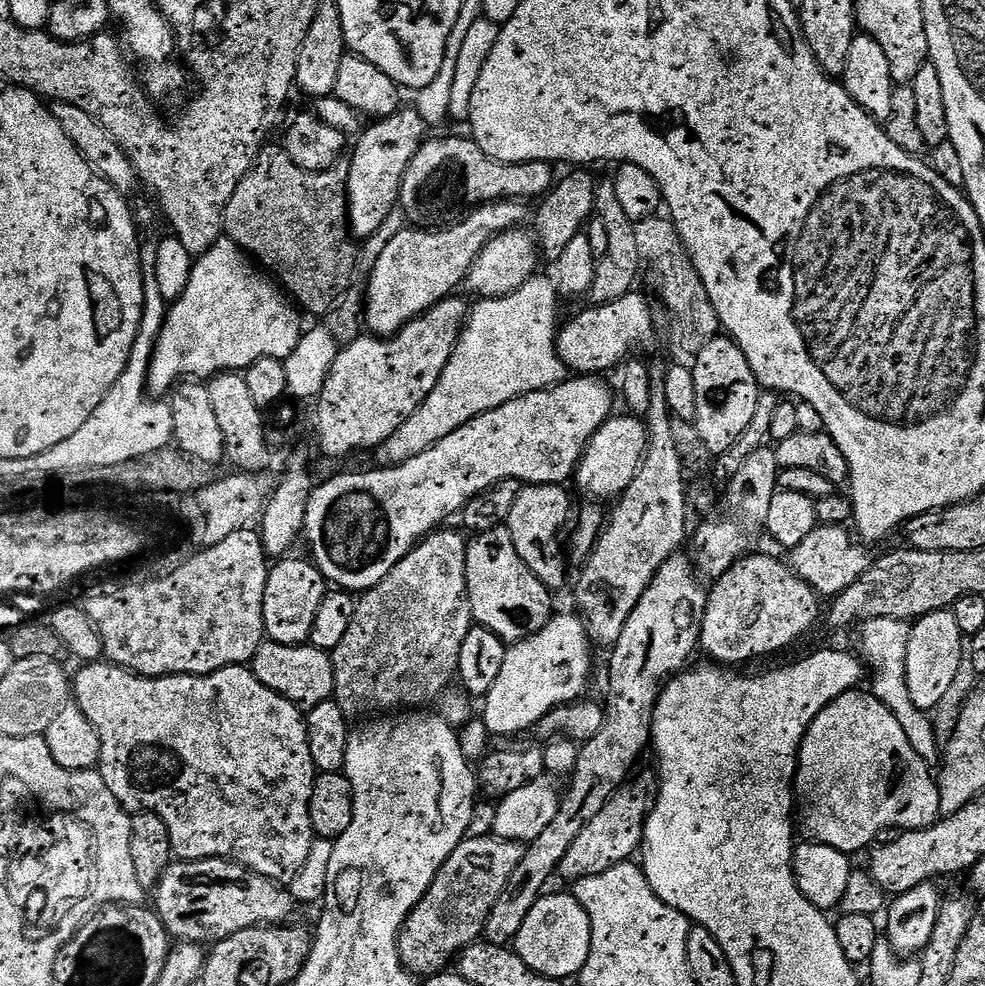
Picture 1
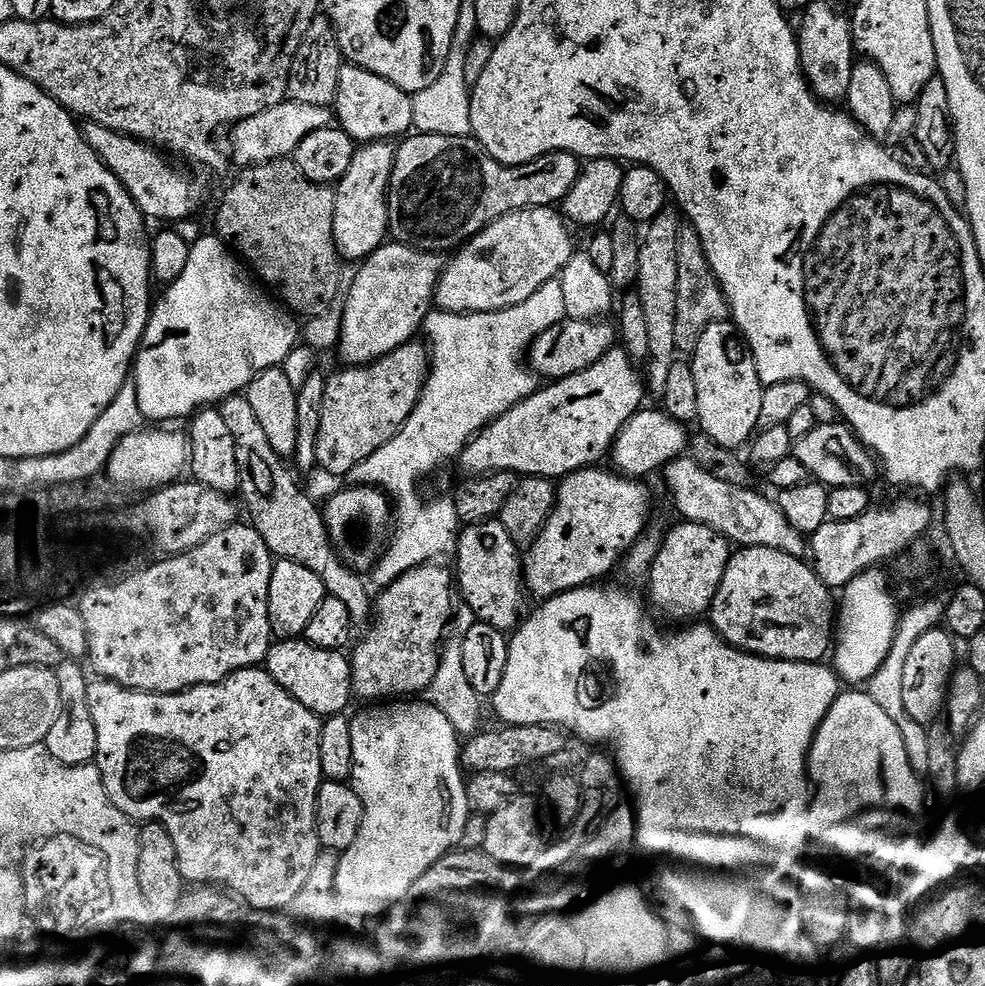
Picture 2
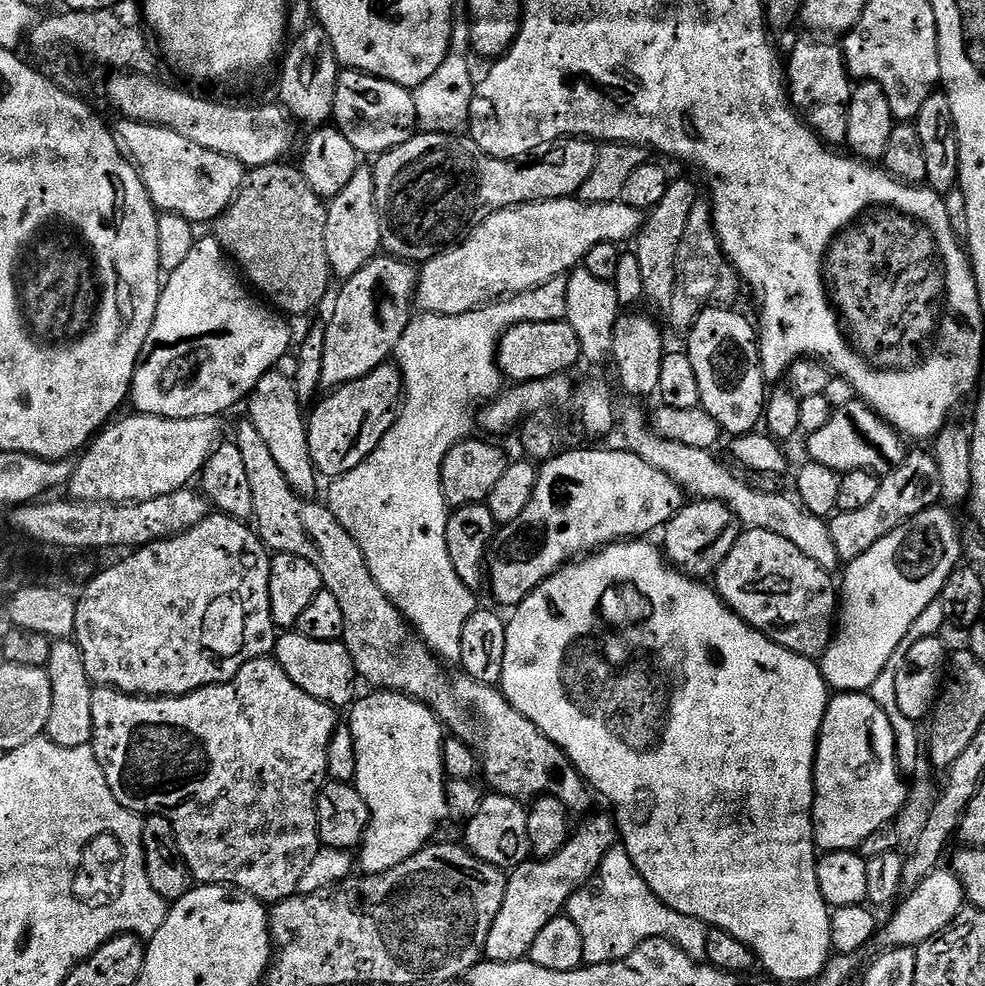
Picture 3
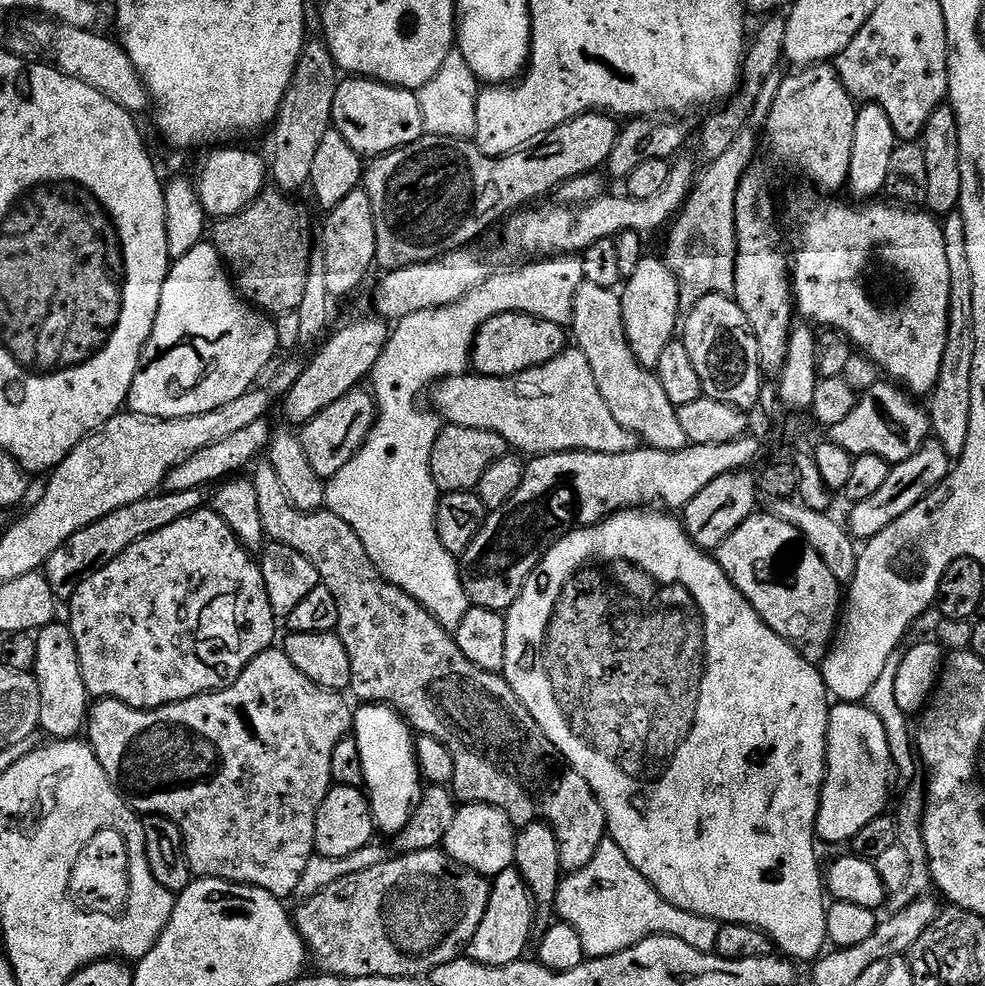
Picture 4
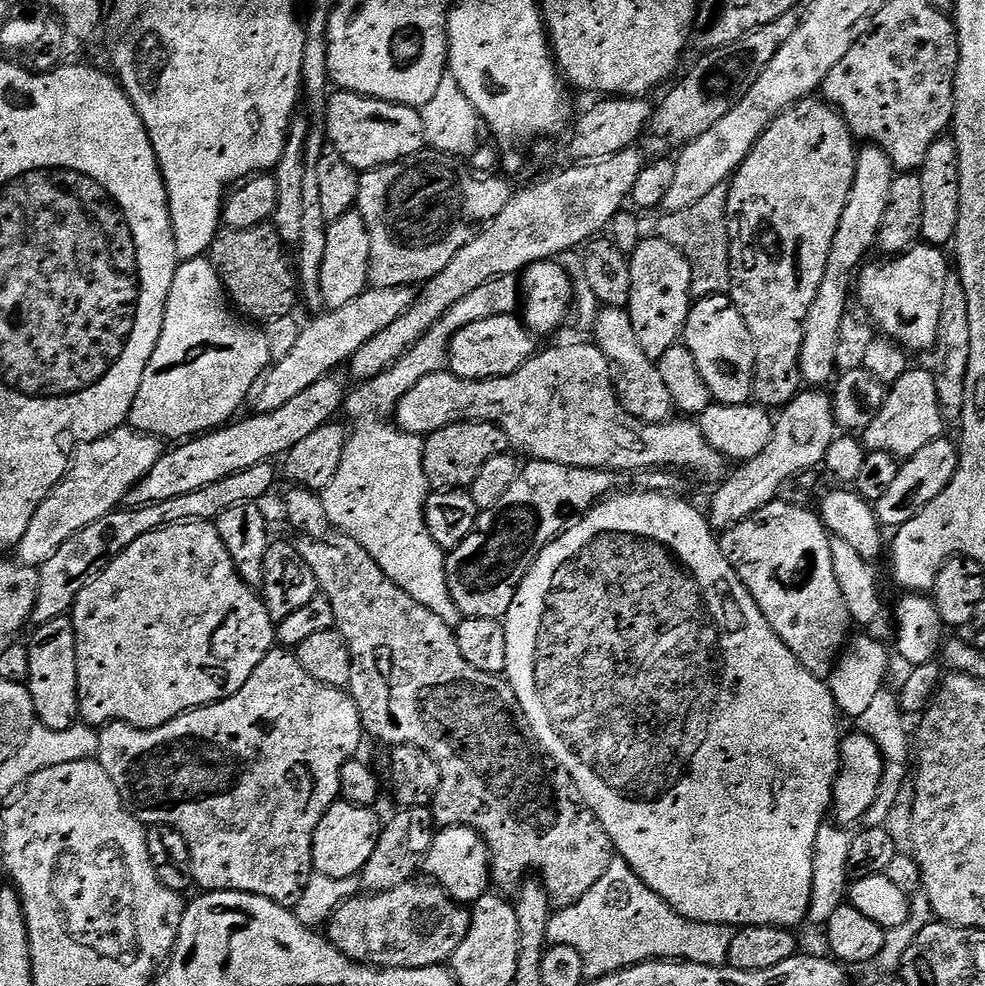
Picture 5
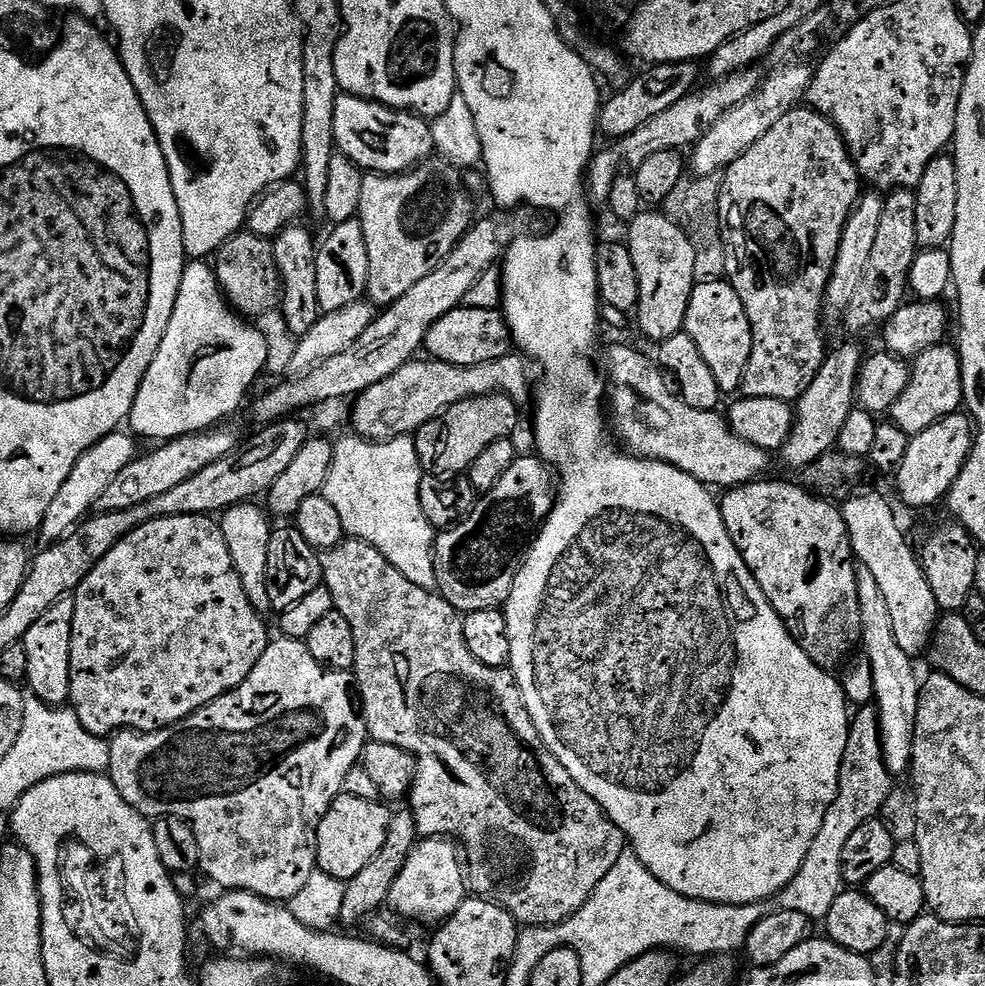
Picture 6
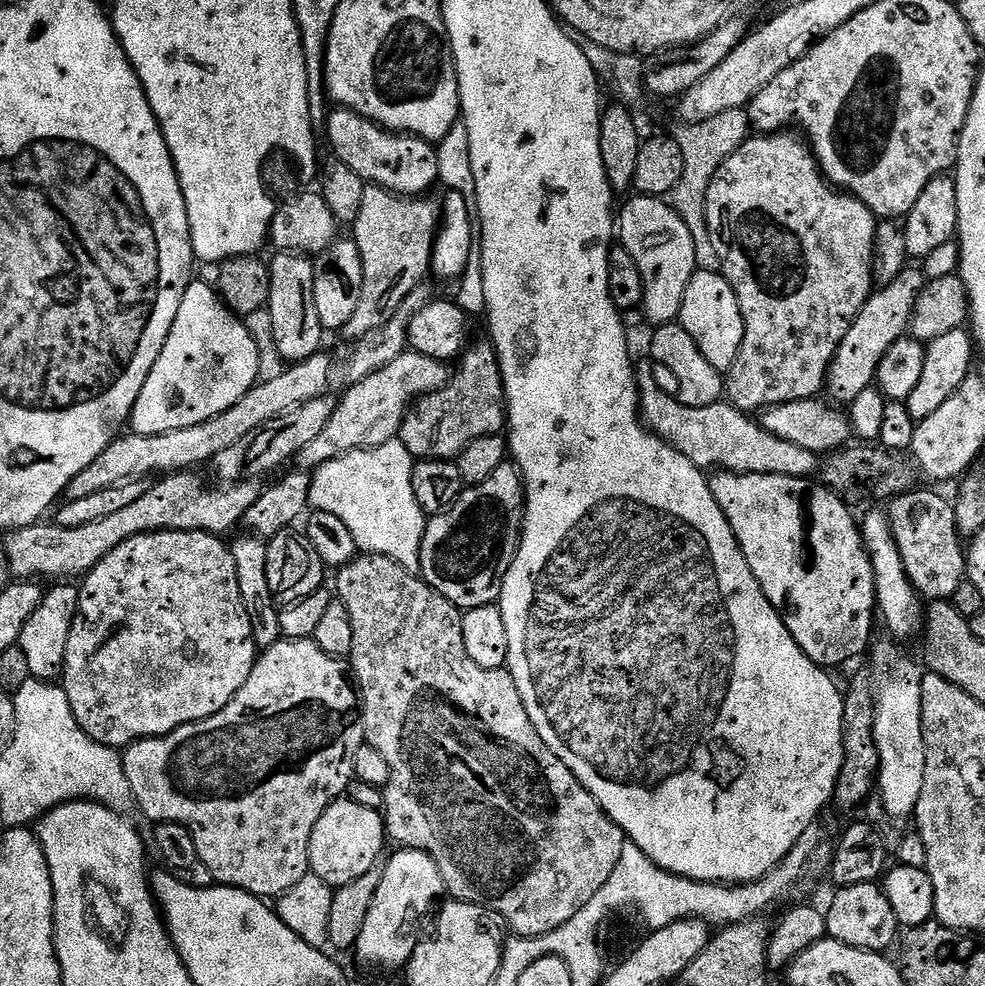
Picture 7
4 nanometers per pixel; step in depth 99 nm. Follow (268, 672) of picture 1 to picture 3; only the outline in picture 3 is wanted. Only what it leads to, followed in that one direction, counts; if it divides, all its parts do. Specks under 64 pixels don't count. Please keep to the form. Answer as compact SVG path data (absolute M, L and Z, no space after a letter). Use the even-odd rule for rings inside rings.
M284 630L277 635L274 659L286 670L290 682L300 690L306 690L310 698L326 702L337 710L347 709L357 699L356 684L358 677L354 658L350 650L339 640L318 642L318 638L306 638L306 634L295 630Z

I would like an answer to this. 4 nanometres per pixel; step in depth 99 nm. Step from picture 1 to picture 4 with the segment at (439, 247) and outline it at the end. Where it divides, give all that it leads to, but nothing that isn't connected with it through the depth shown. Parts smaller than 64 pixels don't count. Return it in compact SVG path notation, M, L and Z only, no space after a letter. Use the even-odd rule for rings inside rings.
M383 319L352 320L337 327L319 345L316 357L301 371L300 377L286 395L284 412L297 426L303 426L312 420L326 406L338 402L343 396L348 395L357 387L359 380L367 381L372 374L372 367L378 362L378 358L384 353L384 347L390 335L390 328Z

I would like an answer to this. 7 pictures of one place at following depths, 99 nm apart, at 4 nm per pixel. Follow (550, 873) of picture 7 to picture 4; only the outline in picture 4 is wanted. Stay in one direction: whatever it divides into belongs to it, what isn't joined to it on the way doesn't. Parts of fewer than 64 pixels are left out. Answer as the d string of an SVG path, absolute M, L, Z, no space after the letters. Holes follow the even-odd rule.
M267 462L260 463L255 465L255 468L257 467L256 473L251 473L250 479L254 490L258 490L258 510L262 514L264 535L269 541L285 544L294 550L298 550L298 554L302 554L302 558L309 560L314 566L314 570L318 570L321 585L328 588L330 594L334 594L334 602L338 602L338 635L340 641L346 646L346 654L350 654L351 695L356 695L357 701L365 704L388 704L391 708L395 708L419 735L438 738L438 742L442 742L442 746L446 746L446 750L450 750L450 754L454 758L454 778L450 788L457 801L464 804L489 804L494 806L505 812L510 818L510 822L515 824L517 829L525 828L528 824L547 822L558 838L561 869L565 873L571 874L588 865L590 860L594 858L598 846L605 840L606 821L602 806L596 795L593 794L592 787L586 782L586 778L582 778L582 774L578 774L578 770L570 767L567 758L556 749L554 742L550 742L550 738L546 738L542 726L538 726L538 722L534 722L530 710L526 710L526 706L522 706L518 694L514 694L514 690L508 685L503 675L487 672L478 666L474 666L474 662L470 662L470 658L466 658L466 654L462 654L462 650L456 645L455 635L449 629L443 628L417 600L410 598L410 594L406 594L401 588L394 586L378 571L374 562L370 562L370 554L366 554L366 546L362 546L358 534L354 534L354 530L350 526L346 526L346 522L342 522L342 518L338 518L338 514L327 510L319 512L298 510L294 505L289 504L282 486L278 482L278 474L274 470L274 466Z

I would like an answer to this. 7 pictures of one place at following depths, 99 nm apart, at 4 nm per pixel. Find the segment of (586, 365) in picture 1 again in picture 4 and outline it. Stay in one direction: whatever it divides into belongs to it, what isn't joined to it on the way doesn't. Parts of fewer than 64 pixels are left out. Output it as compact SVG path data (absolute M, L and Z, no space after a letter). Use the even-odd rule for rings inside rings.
M524 312L498 314L478 330L472 343L471 367L482 376L513 376L534 366L542 366L564 351L564 332L561 325L527 316Z

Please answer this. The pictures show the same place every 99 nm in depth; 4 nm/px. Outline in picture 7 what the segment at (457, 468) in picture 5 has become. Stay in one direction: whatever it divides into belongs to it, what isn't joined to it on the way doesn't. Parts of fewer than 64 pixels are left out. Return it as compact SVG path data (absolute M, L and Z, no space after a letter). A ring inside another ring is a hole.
M488 342L469 343L455 361L448 382L438 390L427 392L409 408L398 438L416 460L455 461L460 452L474 442L474 438L503 433L507 410L495 348Z

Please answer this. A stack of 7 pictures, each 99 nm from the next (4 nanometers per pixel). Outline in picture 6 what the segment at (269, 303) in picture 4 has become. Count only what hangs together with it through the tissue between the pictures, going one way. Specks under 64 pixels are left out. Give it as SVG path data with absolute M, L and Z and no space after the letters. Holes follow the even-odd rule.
M241 230L214 253L215 260L214 271L216 281L220 283L220 291L241 317L257 318L267 311L279 309L280 275L278 262L274 262L271 239Z

